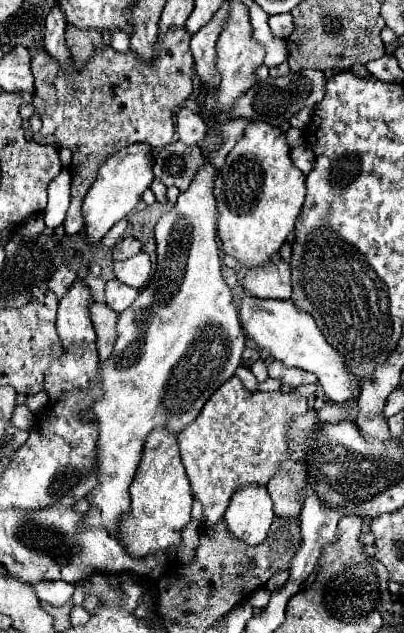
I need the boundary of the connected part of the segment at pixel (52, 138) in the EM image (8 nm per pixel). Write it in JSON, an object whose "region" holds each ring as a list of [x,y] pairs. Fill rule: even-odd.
{"region":[[[180,28],[180,30],[168,30],[166,34],[158,36],[156,42],[156,56],[150,62],[140,62],[132,52],[120,54],[110,46],[104,46],[96,50],[94,58],[78,68],[72,66],[68,72],[58,68],[56,60],[52,60],[44,50],[38,50],[32,56],[32,74],[36,78],[36,92],[32,106],[38,112],[42,120],[42,130],[36,132],[32,138],[38,144],[54,144],[56,148],[70,148],[72,150],[72,164],[70,164],[70,174],[72,174],[72,200],[66,212],[64,228],[66,234],[76,234],[84,228],[84,218],[82,218],[82,202],[92,186],[92,182],[98,176],[100,166],[120,148],[126,148],[134,142],[148,142],[150,146],[164,146],[172,142],[174,136],[174,114],[176,110],[184,104],[184,100],[192,94],[192,82],[194,82],[194,58],[190,52],[190,32]]]}

